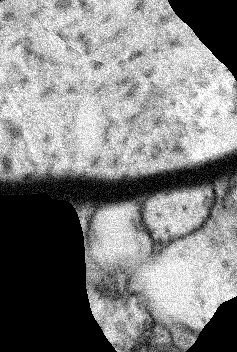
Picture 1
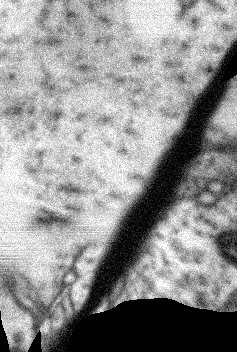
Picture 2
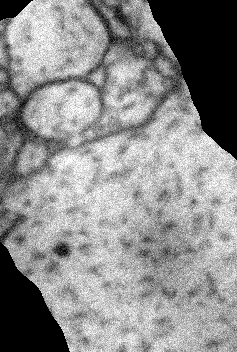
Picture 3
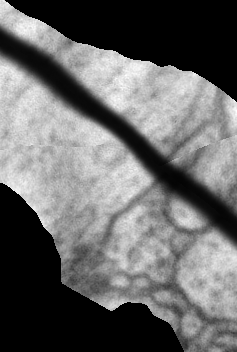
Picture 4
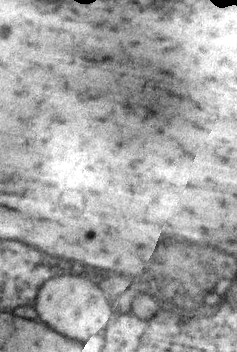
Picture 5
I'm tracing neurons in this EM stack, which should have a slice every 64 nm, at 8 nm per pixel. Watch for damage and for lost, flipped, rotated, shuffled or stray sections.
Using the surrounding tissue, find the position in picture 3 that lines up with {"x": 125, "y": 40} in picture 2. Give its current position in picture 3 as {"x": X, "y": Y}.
{"x": 198, "y": 328}

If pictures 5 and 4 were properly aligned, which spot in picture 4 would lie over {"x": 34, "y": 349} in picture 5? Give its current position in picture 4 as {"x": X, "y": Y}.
{"x": 221, "y": 255}

